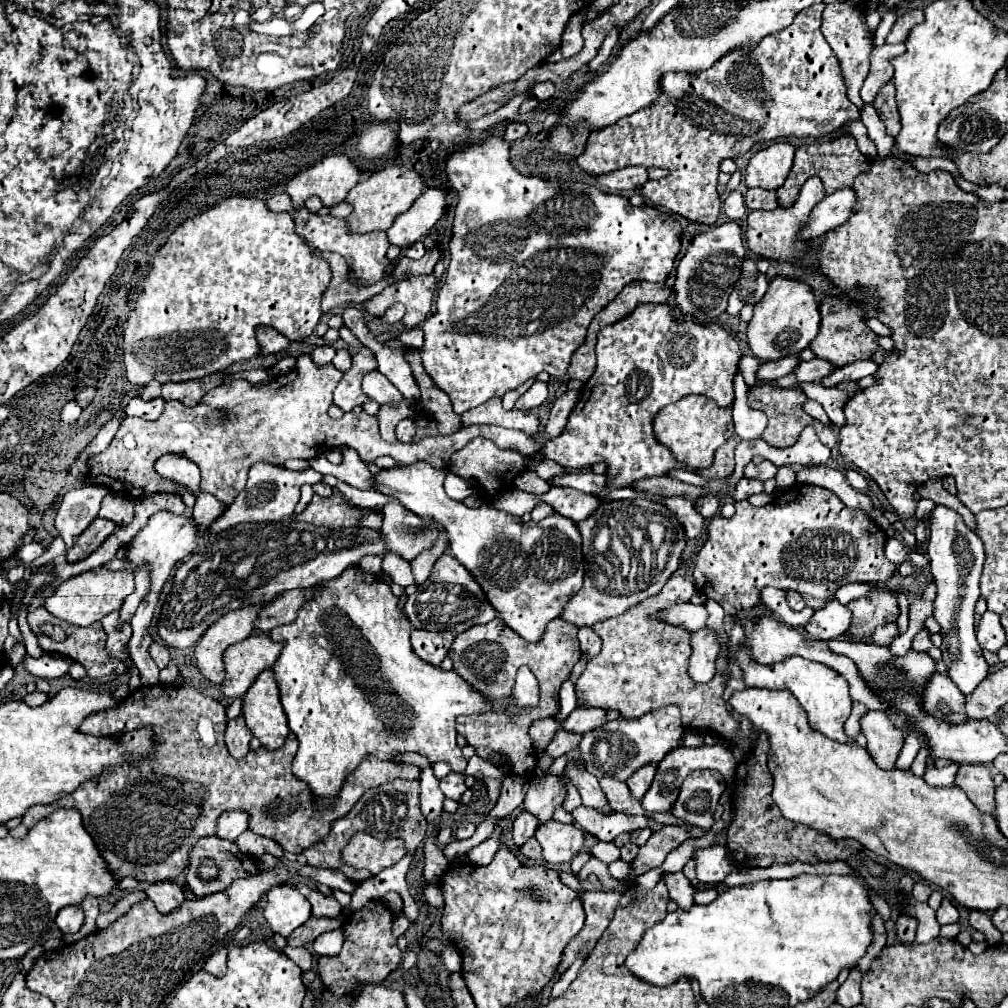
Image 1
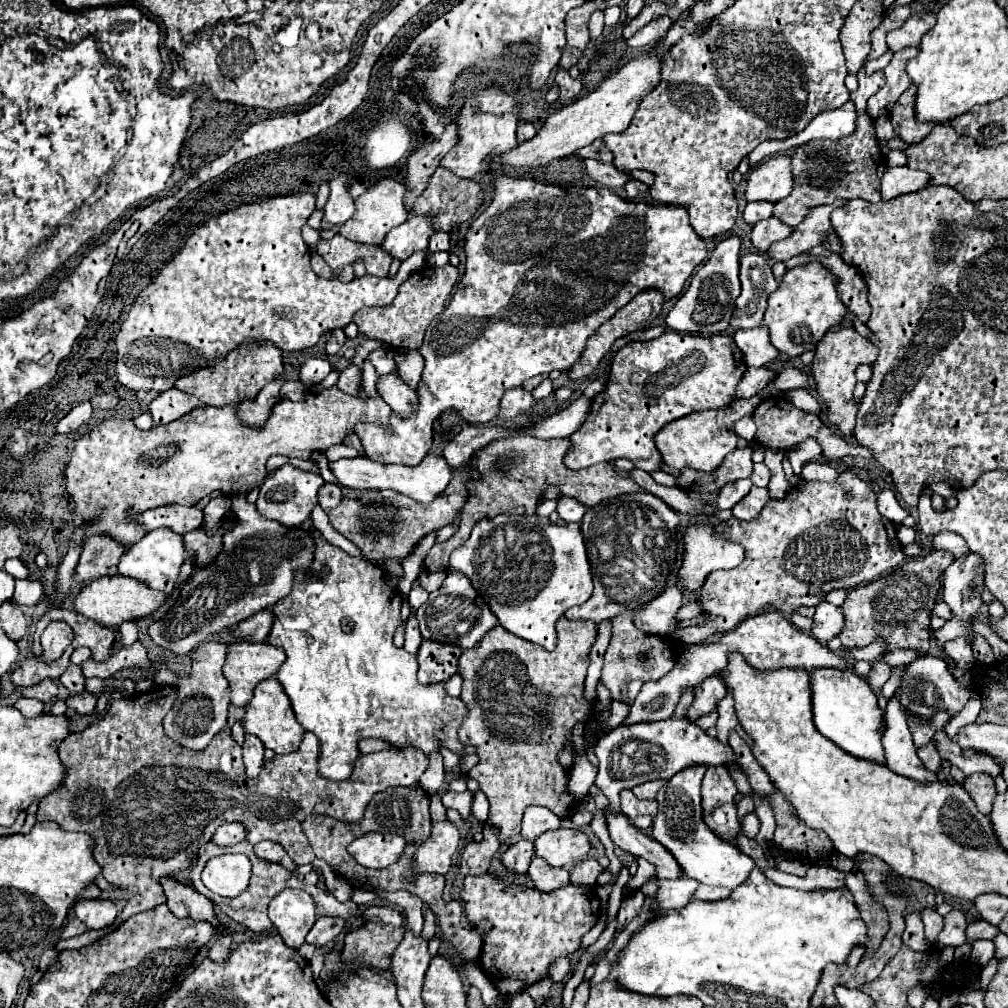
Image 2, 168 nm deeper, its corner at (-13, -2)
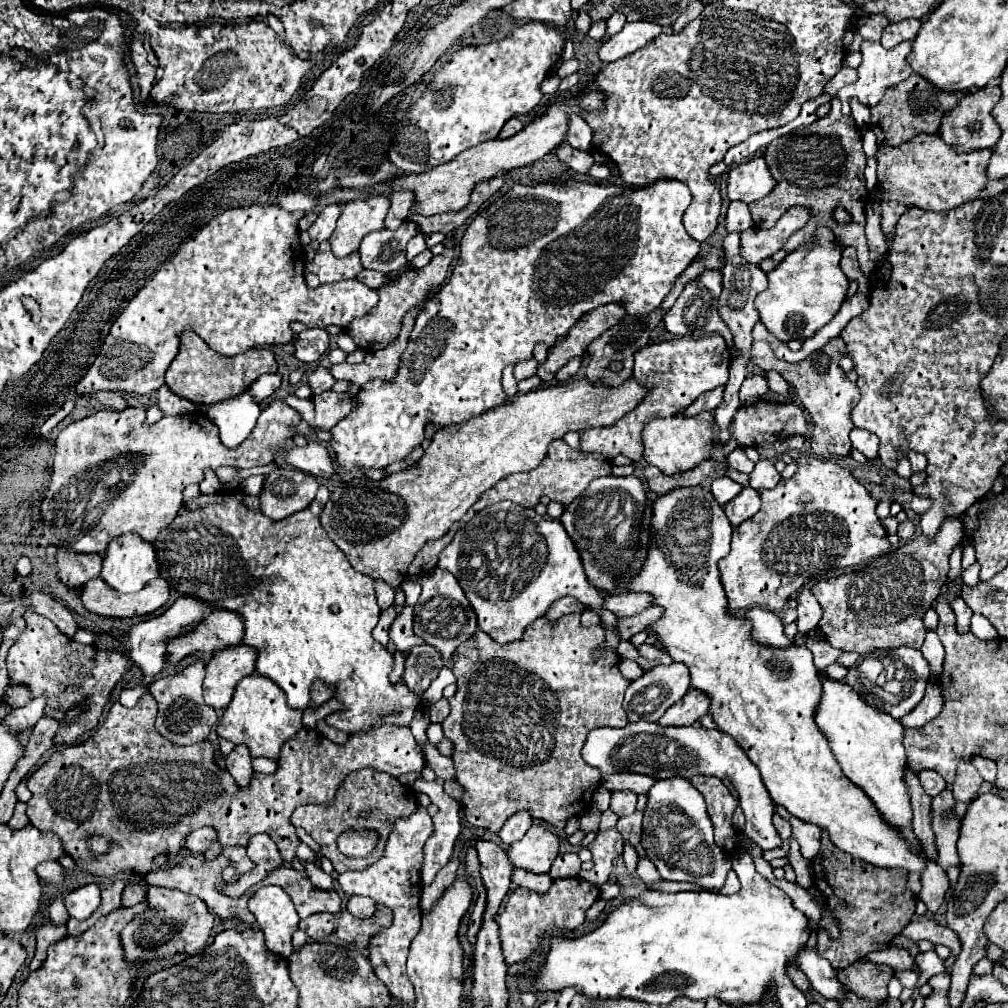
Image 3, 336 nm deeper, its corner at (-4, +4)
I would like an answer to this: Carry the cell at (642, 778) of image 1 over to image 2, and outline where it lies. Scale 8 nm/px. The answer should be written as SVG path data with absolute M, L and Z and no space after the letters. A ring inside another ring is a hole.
M654 780L654 782L646 782L646 784L640 784L640 786L634 786L632 792L642 798L642 800L654 800L658 790L664 786L666 782L664 780Z

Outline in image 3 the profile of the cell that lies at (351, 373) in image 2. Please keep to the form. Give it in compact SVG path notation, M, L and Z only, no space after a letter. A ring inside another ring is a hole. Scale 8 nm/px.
M319 366L319 368L315 368L315 370L309 374L309 386L311 386L313 394L321 394L321 392L325 392L325 390L331 390L333 384L335 384L335 378L333 378L333 374L331 374L329 368Z

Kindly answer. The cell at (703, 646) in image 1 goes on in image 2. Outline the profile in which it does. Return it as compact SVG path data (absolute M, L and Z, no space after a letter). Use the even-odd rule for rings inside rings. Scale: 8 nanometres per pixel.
M714 674L706 678L698 688L694 688L694 704L686 710L686 718L696 722L700 716L706 716L716 710L718 702L726 696L724 682Z

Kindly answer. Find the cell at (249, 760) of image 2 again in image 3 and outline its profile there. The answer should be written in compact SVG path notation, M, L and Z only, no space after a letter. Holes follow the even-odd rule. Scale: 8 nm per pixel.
M237 744L233 748L233 752L225 758L225 768L231 772L231 776L235 778L237 786L245 788L253 776L253 766L251 766L251 754L249 748L245 744Z

